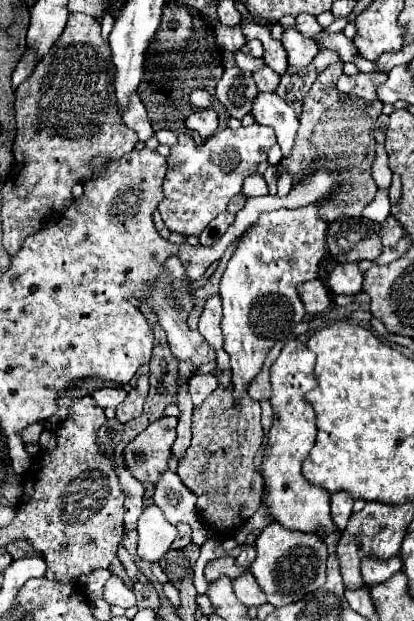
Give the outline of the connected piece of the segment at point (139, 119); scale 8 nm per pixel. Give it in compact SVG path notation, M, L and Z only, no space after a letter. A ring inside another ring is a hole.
M133 94L131 96L131 104L129 104L129 110L123 114L123 122L137 132L139 140L147 140L153 136L153 128L147 120L147 112L145 112L145 106L141 104L141 100Z

